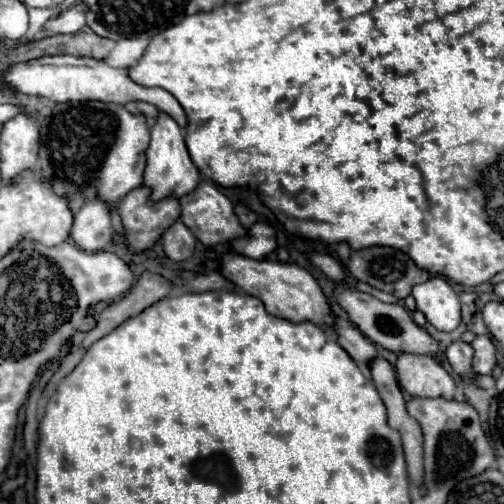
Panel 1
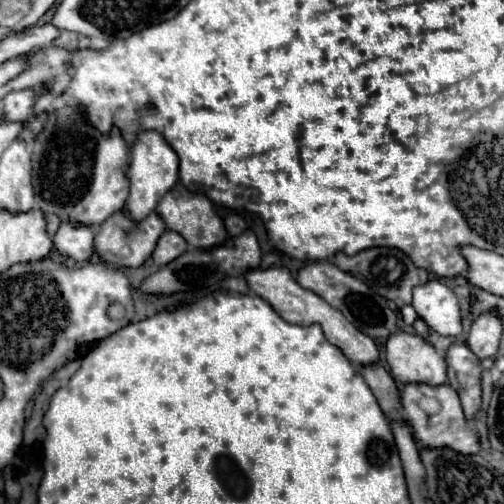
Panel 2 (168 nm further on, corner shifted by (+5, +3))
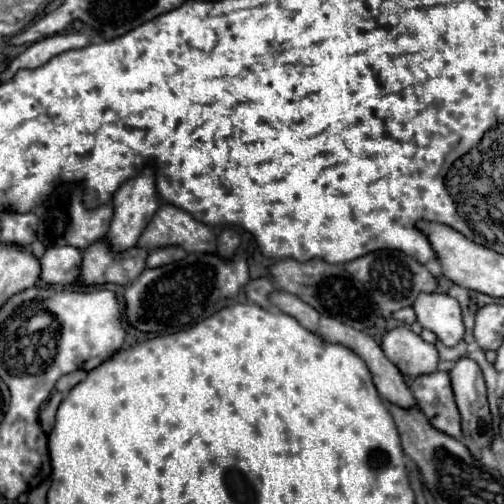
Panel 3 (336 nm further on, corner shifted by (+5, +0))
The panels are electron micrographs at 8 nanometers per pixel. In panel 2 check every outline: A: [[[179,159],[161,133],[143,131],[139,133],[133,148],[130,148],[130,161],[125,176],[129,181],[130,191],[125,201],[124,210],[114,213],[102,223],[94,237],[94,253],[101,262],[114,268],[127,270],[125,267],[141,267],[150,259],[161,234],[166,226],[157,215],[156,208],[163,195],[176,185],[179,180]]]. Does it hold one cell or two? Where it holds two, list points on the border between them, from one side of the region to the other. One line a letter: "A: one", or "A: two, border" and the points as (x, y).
A: two, border (123, 210), (135, 221), (142, 219), (150, 212), (155, 212)

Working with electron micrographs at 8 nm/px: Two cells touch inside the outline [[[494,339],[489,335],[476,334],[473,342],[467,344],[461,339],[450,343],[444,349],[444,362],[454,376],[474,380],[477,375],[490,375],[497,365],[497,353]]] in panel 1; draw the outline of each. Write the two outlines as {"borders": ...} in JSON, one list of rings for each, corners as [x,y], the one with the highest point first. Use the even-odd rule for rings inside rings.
{"borders":[[[[477,333],[471,343],[474,349],[471,369],[476,375],[490,375],[496,367],[499,349],[495,347],[493,341],[494,339],[491,336]]],[[[458,339],[454,343],[450,343],[444,351],[444,362],[454,376],[459,378],[458,374],[460,374],[460,379],[467,377],[470,381],[477,377],[471,369],[474,354],[474,349],[471,344],[467,344],[461,339]]]]}

